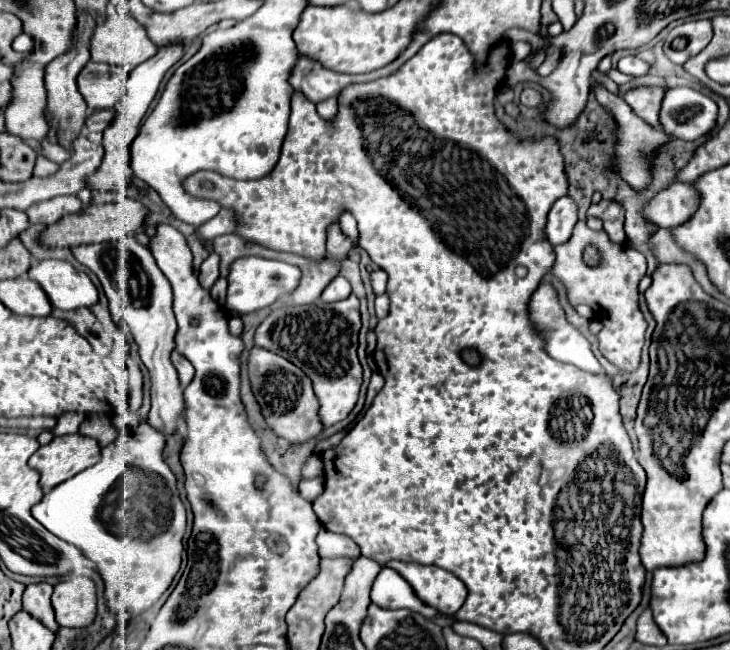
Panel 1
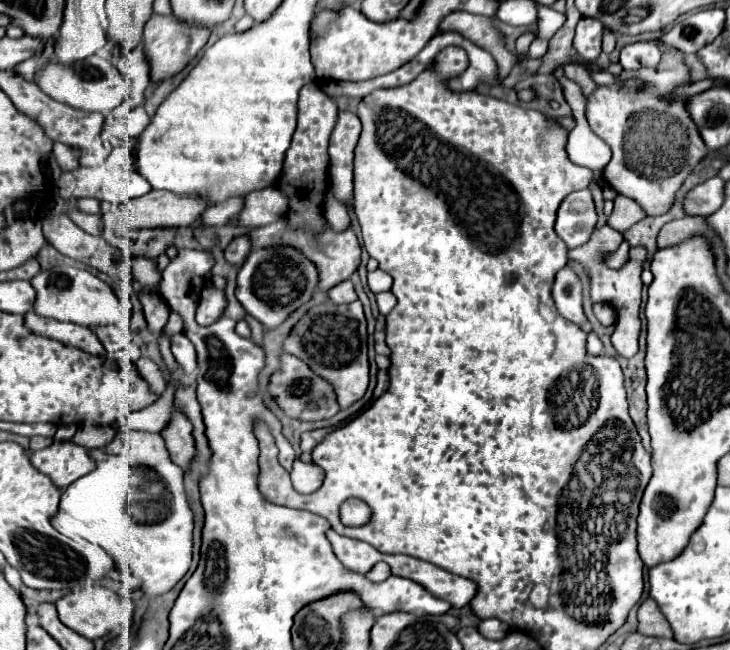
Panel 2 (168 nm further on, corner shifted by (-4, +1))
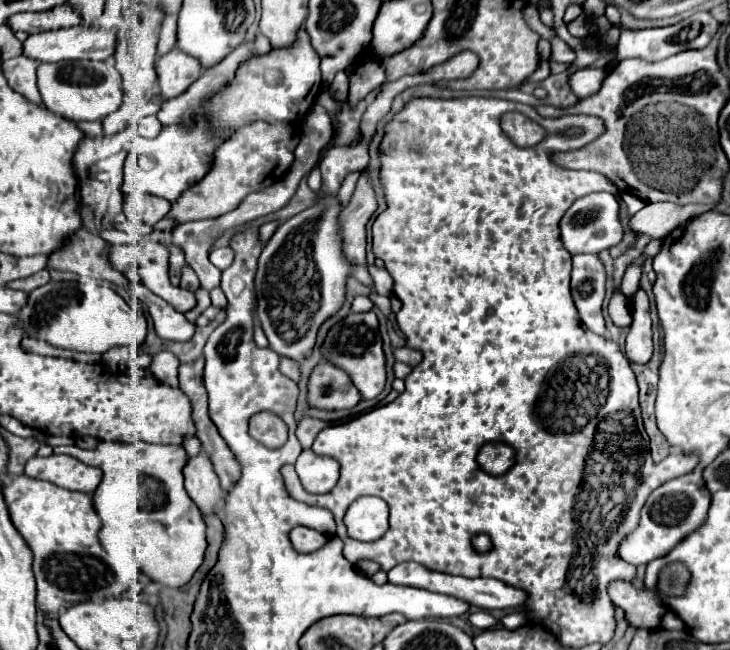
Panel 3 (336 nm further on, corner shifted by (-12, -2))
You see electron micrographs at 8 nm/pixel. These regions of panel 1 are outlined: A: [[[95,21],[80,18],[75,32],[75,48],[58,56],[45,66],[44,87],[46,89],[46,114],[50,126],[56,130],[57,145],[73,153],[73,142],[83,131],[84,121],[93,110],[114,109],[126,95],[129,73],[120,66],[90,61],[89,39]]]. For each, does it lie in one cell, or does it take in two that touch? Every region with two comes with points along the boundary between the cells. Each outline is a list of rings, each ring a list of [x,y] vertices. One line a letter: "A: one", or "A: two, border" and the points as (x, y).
A: two, border (89, 61), (79, 70), (76, 79), (77, 89), (89, 111)

